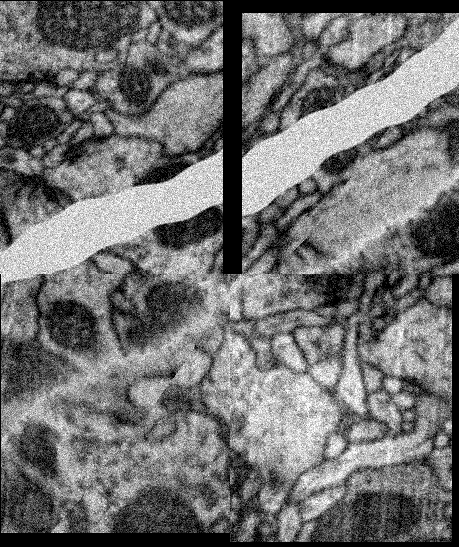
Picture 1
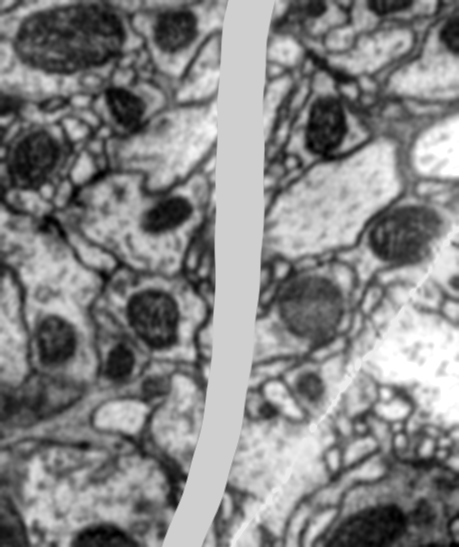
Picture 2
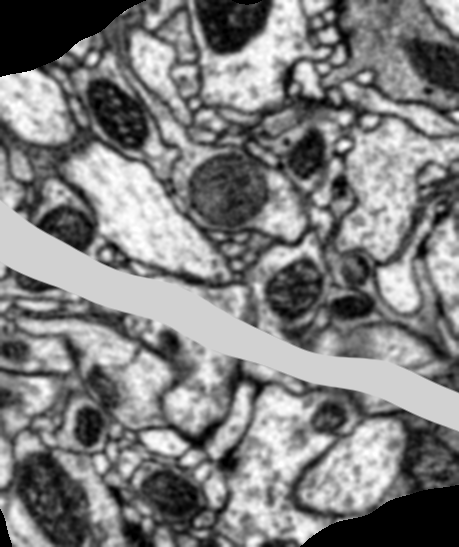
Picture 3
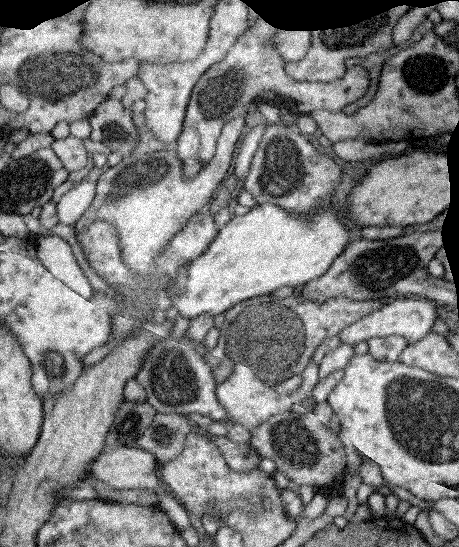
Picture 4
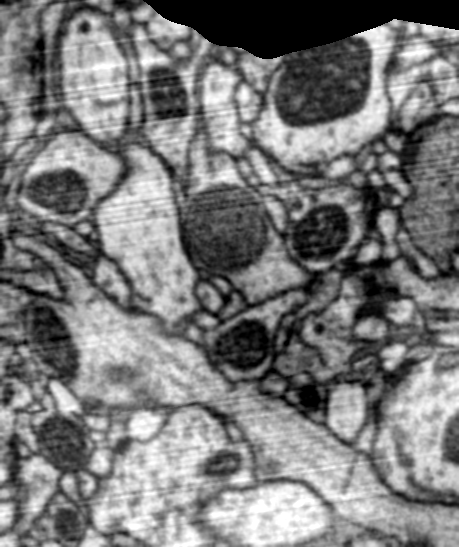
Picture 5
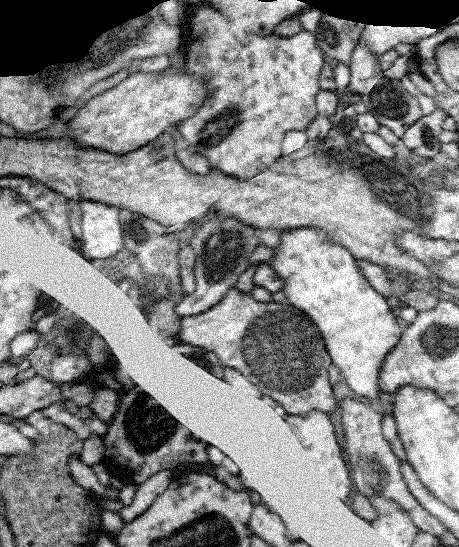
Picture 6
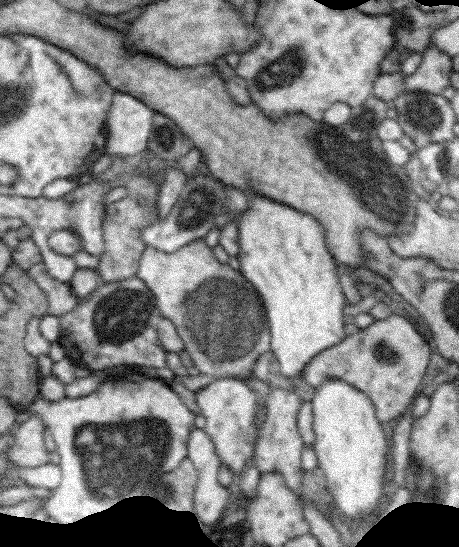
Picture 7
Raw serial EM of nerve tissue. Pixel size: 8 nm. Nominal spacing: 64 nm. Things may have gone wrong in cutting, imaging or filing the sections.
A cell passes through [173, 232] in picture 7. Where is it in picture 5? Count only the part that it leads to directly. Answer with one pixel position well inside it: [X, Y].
[242, 347]

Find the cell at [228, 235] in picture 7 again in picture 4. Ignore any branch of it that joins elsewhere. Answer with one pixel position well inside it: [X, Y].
[200, 327]

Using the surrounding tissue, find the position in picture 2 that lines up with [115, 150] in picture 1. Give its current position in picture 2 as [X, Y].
[114, 183]

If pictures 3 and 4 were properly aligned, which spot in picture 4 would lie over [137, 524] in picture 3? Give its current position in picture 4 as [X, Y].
[8, 141]

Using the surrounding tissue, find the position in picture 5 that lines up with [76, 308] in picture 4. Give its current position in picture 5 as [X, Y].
[181, 433]

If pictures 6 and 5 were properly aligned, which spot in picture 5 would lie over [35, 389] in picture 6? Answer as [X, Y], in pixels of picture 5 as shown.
[428, 294]

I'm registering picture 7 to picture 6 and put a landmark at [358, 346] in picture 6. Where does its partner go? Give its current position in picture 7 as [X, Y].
[301, 336]

